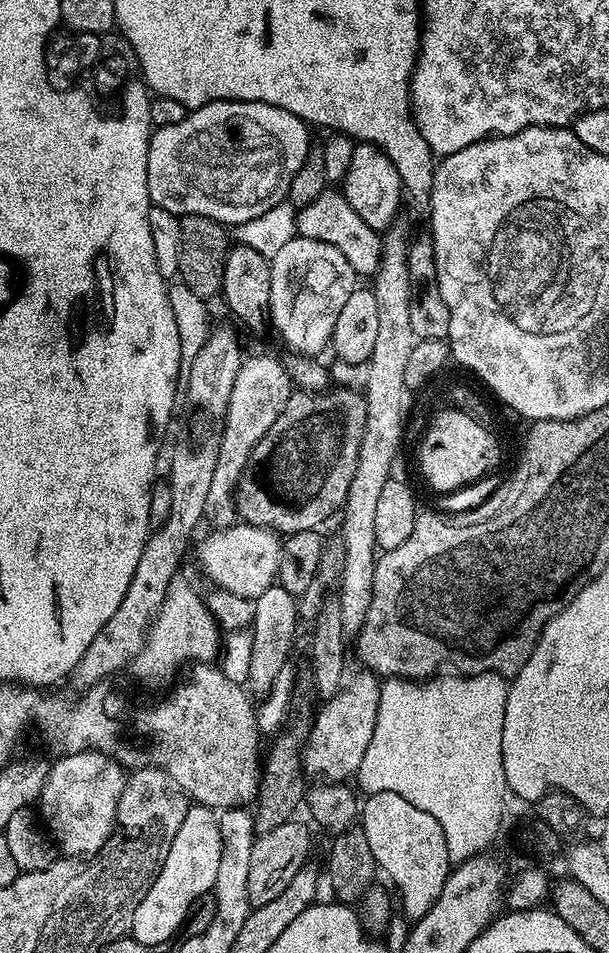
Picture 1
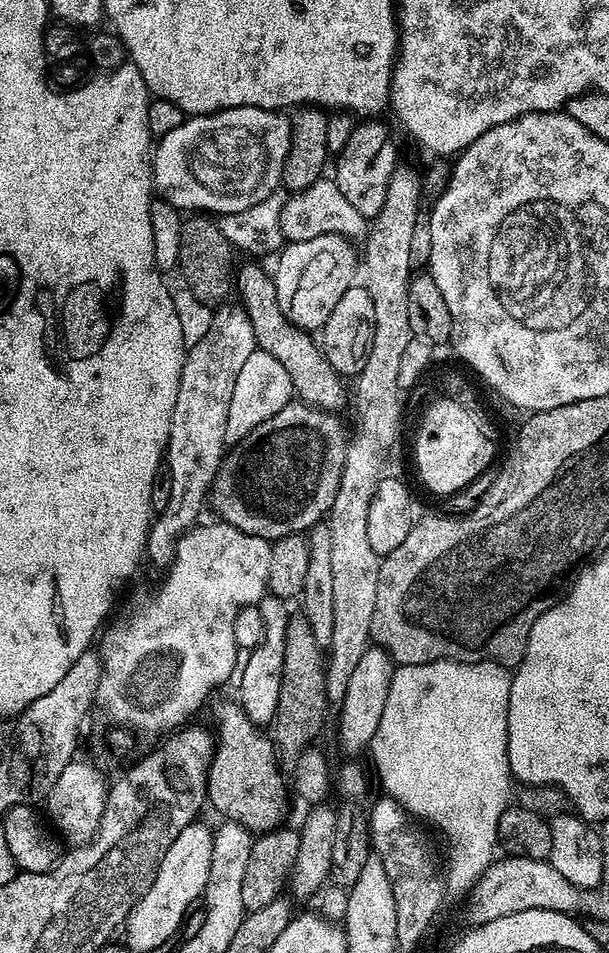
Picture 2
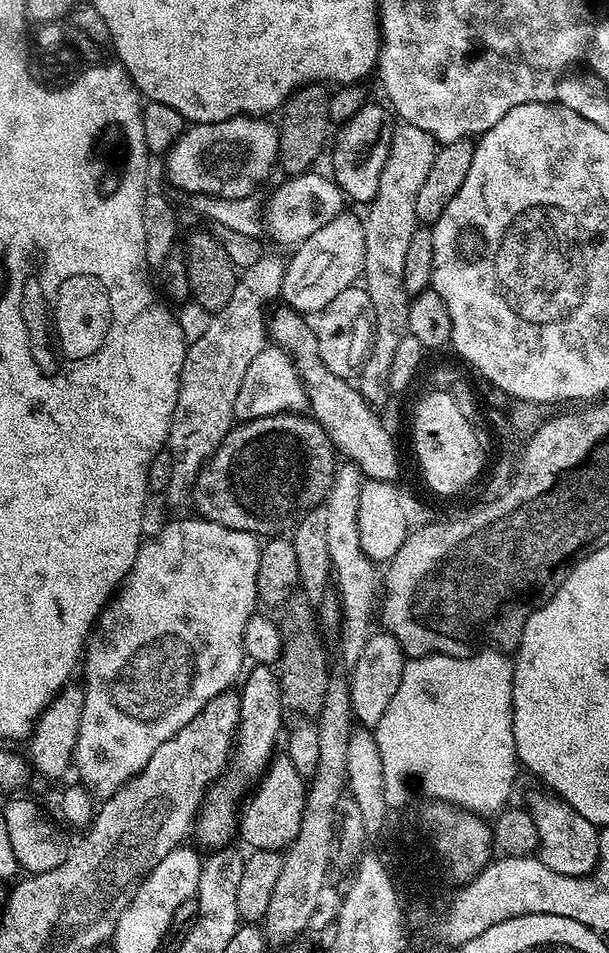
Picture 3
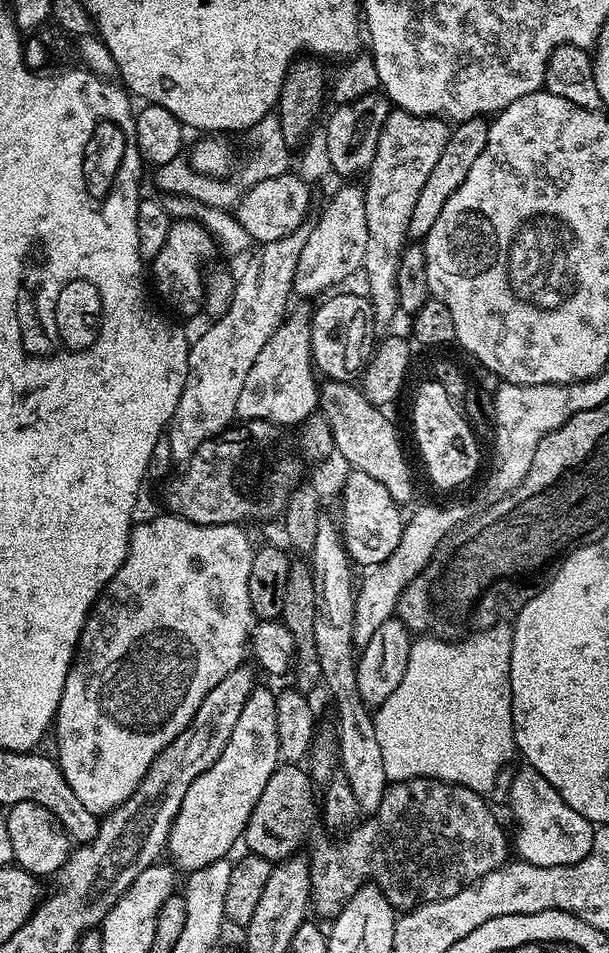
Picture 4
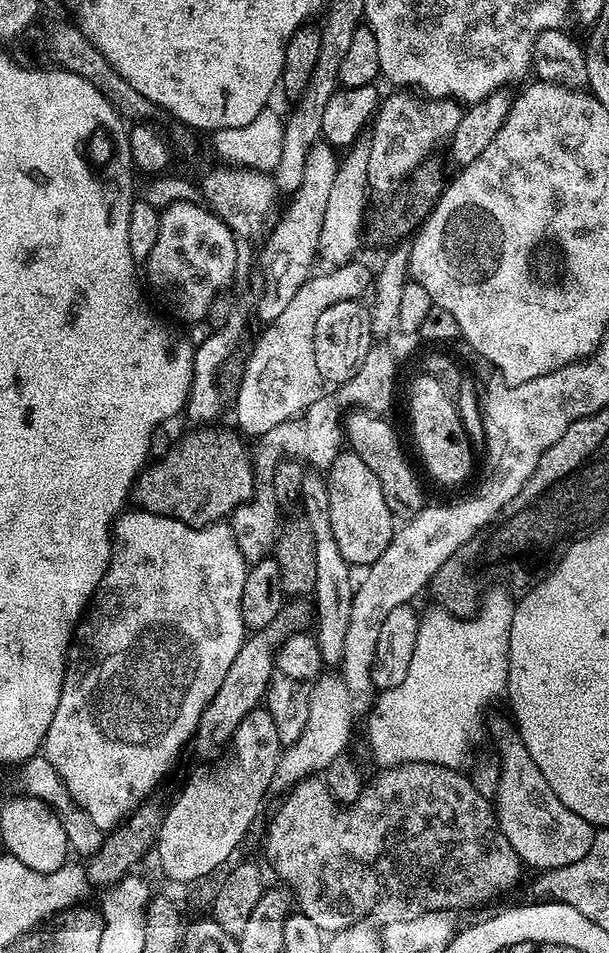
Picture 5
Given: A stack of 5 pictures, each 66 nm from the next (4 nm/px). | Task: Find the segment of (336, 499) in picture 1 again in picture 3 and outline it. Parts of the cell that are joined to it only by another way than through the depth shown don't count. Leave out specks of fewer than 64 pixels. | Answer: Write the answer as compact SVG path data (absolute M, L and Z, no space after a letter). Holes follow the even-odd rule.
M279 412L266 418L254 418L237 423L226 434L223 444L204 464L196 484L190 493L191 503L196 503L197 517L226 526L230 530L242 530L268 538L291 529L302 509L323 505L332 479L336 476L338 453L326 430L311 415L300 412Z

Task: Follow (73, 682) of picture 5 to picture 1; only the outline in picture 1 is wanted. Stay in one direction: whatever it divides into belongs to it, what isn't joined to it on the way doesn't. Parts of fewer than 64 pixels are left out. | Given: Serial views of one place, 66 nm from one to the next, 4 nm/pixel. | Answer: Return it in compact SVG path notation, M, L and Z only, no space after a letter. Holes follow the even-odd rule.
M237 522L230 528L209 533L200 545L195 545L194 556L196 552L205 574L213 580L211 583L215 587L224 588L230 594L255 598L261 596L271 584L277 583L282 540L272 529ZM177 578L173 580L162 602L162 610L156 615L152 629L148 631L142 650L131 660L130 671L132 670L132 676L138 683L145 684L148 688L167 689L177 679L181 669L193 662L215 661L221 648L222 632L205 597L199 596L183 578Z

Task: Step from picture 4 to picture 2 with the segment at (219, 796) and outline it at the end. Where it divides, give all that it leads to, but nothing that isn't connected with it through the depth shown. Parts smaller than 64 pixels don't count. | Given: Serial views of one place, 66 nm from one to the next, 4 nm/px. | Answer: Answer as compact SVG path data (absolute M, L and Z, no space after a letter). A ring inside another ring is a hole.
M271 594L265 595L258 607L262 614L262 626L264 627L262 642L258 642L258 646L247 653L248 661L245 664L243 661L242 667L239 669L240 696L238 695L238 703L250 718L250 722L254 722L258 726L268 726L275 721L278 710L278 690L282 690L282 656L286 654L286 626L290 619L290 611L288 612L289 605L285 601Z

